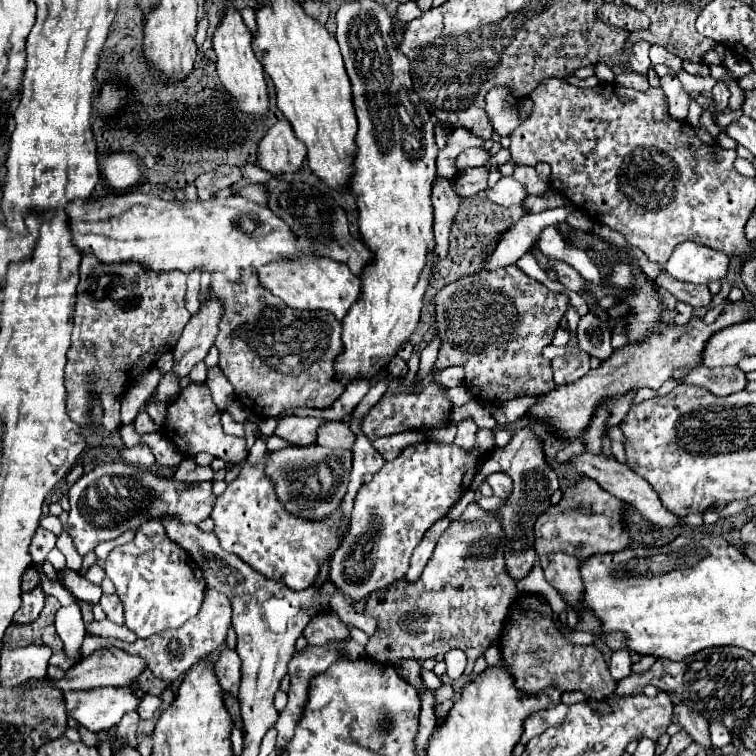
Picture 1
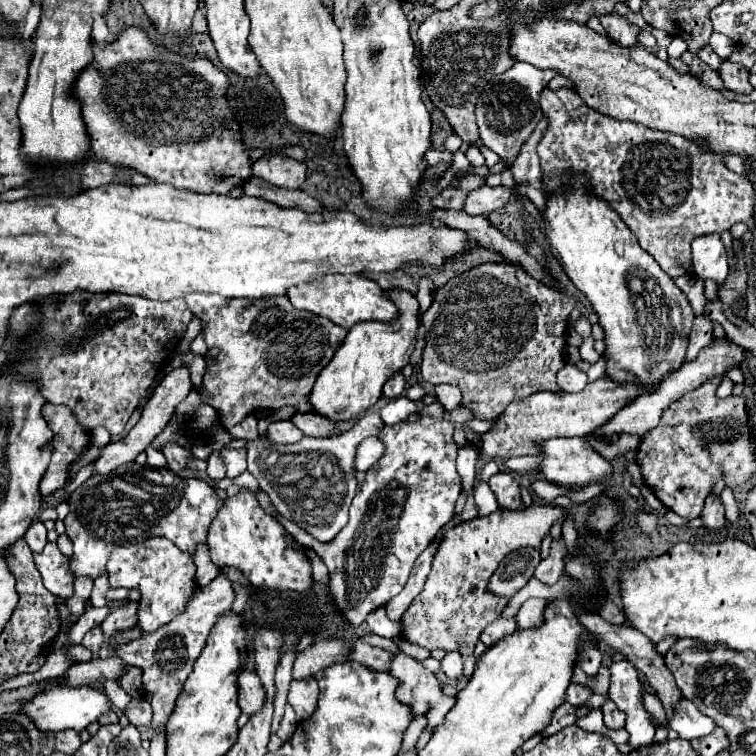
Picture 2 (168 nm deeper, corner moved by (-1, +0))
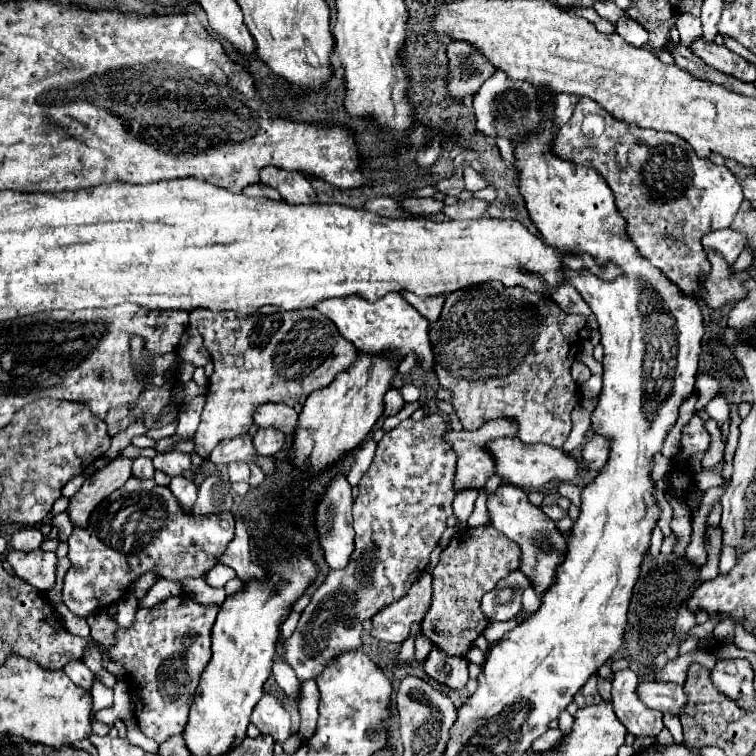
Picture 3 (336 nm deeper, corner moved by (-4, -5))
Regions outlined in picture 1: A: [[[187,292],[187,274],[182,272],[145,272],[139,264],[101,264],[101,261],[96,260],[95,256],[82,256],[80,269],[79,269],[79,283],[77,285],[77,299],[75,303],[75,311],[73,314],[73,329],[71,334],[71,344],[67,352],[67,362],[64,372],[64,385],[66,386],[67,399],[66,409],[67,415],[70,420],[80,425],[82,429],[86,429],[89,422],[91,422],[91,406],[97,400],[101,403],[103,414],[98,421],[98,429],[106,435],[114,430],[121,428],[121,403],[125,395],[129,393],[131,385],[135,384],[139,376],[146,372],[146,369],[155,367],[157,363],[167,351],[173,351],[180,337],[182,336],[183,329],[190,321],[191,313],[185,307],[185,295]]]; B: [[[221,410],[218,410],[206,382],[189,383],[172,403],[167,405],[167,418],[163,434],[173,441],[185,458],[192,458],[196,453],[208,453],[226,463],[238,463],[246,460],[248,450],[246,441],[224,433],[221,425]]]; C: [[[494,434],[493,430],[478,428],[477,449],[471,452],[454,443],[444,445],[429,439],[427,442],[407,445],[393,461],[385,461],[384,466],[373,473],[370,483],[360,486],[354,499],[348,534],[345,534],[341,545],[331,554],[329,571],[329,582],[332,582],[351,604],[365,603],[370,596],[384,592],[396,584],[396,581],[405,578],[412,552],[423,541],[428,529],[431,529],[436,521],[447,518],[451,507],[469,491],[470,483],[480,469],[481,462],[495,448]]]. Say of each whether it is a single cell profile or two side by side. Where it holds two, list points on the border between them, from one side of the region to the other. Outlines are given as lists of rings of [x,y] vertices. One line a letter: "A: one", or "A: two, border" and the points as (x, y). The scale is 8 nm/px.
A: one
B: one
C: one

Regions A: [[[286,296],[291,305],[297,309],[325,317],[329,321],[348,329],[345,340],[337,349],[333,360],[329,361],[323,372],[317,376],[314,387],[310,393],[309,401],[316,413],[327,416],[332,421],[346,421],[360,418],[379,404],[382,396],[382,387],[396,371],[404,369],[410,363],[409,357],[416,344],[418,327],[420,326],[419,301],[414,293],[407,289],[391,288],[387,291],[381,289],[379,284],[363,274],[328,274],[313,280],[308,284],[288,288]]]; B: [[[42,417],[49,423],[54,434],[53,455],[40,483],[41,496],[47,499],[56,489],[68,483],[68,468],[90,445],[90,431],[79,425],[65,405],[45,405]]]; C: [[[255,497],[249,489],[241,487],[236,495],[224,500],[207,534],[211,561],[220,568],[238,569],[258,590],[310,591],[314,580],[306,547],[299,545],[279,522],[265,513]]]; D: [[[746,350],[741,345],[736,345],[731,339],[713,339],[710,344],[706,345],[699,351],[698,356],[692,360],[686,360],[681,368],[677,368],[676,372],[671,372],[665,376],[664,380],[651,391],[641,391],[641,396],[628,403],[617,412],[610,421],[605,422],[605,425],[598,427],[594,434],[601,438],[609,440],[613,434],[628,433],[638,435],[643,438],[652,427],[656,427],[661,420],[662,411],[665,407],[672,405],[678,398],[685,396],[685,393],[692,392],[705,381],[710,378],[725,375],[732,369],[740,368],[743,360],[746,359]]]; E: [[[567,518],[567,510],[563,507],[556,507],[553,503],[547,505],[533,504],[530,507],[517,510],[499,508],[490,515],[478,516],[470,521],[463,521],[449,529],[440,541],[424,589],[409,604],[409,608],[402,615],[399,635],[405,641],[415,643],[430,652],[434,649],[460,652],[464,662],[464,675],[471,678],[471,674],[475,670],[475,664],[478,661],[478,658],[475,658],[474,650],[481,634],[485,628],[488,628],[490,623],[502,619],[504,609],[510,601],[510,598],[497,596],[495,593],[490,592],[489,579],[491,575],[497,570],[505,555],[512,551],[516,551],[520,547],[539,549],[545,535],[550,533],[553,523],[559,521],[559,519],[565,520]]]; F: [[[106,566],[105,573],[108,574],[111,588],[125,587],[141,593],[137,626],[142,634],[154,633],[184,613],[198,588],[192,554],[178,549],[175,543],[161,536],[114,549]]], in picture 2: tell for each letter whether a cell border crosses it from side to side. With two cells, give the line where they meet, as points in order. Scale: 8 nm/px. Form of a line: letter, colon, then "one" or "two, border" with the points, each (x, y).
A: two, border (384, 291), (398, 315), (386, 323), (381, 320), (361, 320), (348, 330)
B: one
C: one
D: one
E: one
F: one

